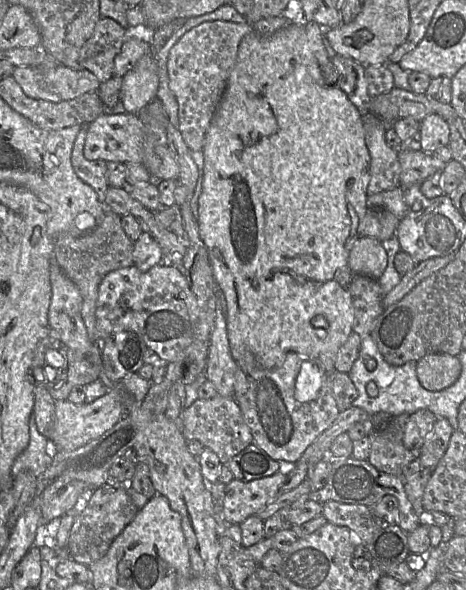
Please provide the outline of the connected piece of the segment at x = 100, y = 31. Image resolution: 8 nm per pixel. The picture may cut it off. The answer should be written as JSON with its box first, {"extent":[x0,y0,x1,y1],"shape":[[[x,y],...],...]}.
{"extent":[63,17,127,83],"shape":[[[101,17],[92,36],[63,65],[76,70],[88,70],[103,83],[114,76],[114,60],[126,40],[127,29],[109,17]]]}

